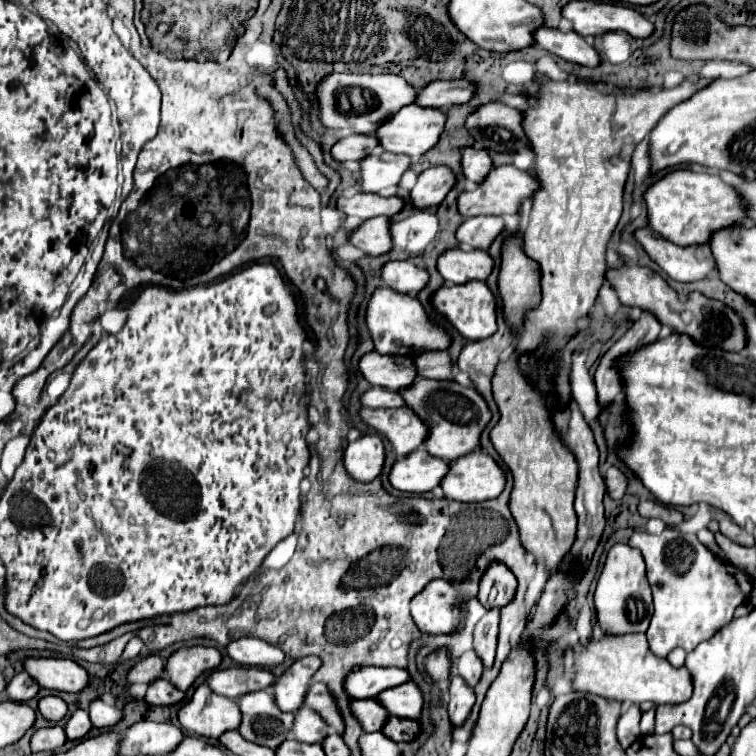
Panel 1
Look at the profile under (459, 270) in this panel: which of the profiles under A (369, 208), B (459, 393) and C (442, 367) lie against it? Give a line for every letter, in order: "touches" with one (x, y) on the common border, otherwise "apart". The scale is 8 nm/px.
A: apart
B: apart
C: apart

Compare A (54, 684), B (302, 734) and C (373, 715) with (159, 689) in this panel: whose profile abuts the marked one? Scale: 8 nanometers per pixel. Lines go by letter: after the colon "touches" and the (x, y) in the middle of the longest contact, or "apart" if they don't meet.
A: apart
B: apart
C: apart

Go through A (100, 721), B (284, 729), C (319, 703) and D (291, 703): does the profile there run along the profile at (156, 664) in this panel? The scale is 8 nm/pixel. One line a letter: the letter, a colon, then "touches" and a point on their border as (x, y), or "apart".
A: apart
B: apart
C: apart
D: apart

